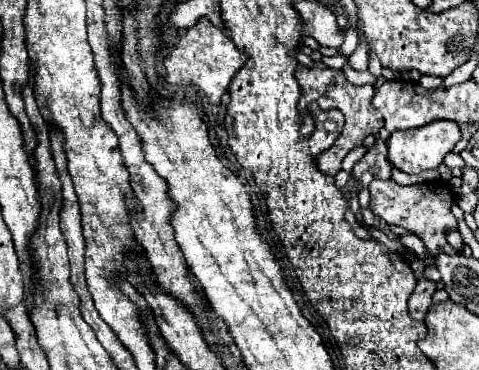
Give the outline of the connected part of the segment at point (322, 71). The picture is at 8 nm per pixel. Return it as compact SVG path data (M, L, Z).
M321 61L313 63L311 67L303 67L299 65L295 69L295 77L297 77L297 83L301 87L301 97L299 97L299 111L305 111L307 103L311 103L311 99L317 101L317 105L321 105L323 109L331 109L331 107L337 107L343 111L345 115L345 127L343 127L343 139L335 143L335 147L331 147L329 151L321 153L315 157L315 165L319 165L319 171L325 173L325 175L337 175L341 171L341 161L343 157L357 145L363 145L363 139L367 135L377 135L379 129L383 127L383 117L379 115L379 111L375 107L371 107L371 97L375 95L375 87L373 85L363 85L363 87L357 87L357 85L351 85L345 75L337 69L329 69L325 67Z

